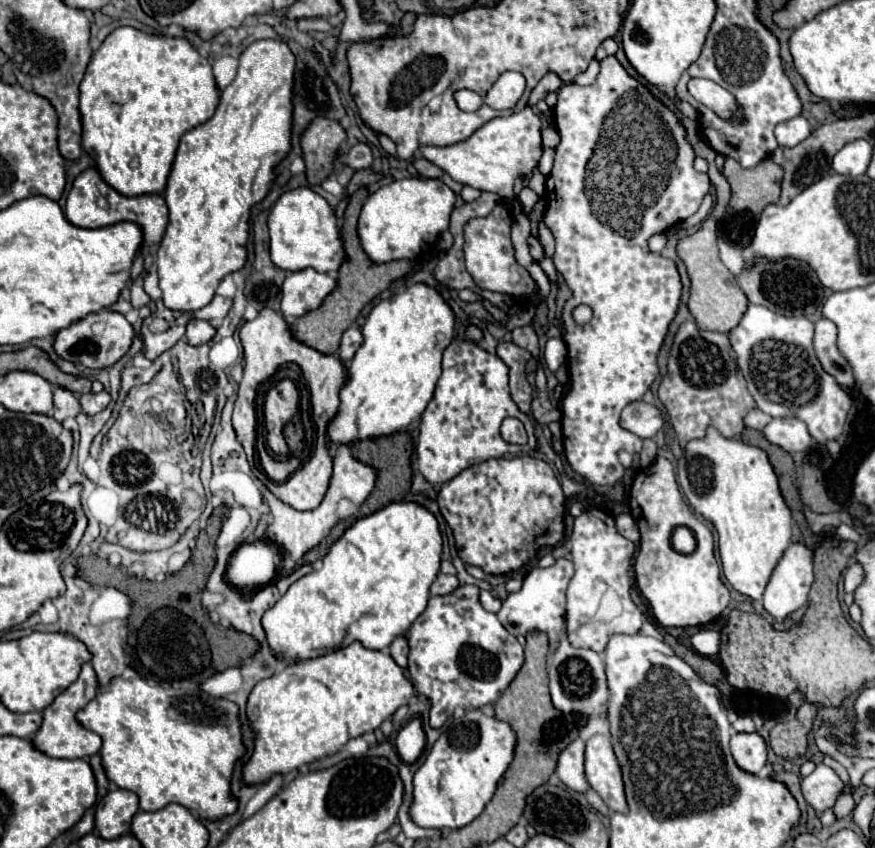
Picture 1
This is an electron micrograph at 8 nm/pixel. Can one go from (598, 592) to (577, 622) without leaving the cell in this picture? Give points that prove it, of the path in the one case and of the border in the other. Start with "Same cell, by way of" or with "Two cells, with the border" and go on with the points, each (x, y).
Same cell, by way of (581, 605)

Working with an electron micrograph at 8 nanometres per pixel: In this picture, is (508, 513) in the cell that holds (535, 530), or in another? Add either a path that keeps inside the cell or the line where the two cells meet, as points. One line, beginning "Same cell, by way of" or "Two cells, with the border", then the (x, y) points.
Same cell, by way of (520, 504)

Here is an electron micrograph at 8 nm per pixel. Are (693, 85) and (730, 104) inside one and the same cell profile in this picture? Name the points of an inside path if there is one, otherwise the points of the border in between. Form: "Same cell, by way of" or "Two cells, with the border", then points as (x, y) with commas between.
Same cell, by way of (696, 93)

